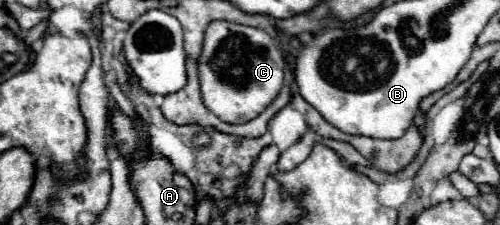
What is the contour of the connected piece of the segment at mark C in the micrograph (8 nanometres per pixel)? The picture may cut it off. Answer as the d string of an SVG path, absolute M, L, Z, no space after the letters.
M216 20L204 32L198 78L204 106L222 122L244 124L278 96L284 84L284 54L278 42L260 28Z

